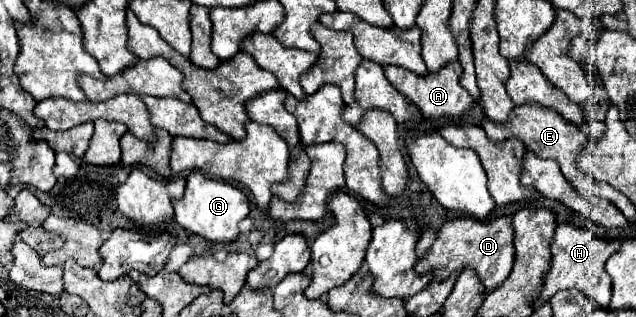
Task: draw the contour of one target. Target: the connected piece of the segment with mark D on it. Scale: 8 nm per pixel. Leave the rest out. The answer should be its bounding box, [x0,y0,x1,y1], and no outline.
[414,217,514,293]

